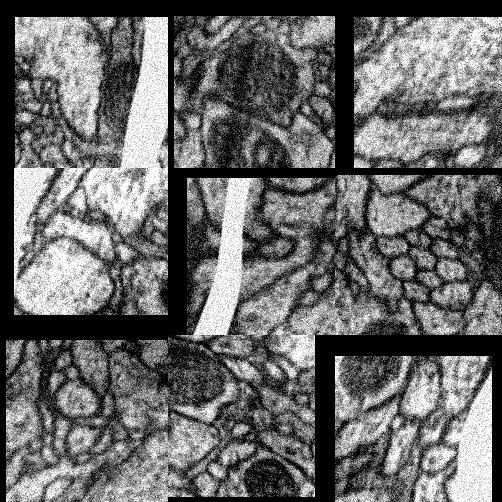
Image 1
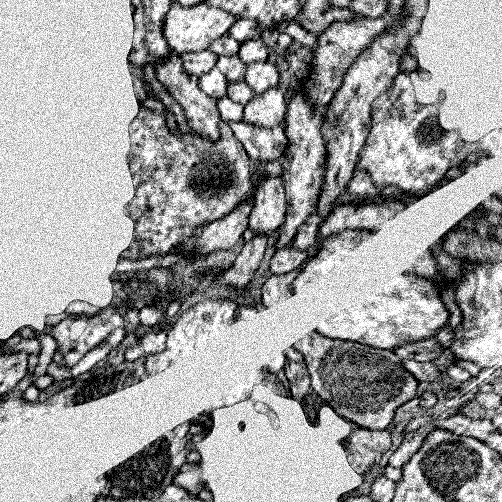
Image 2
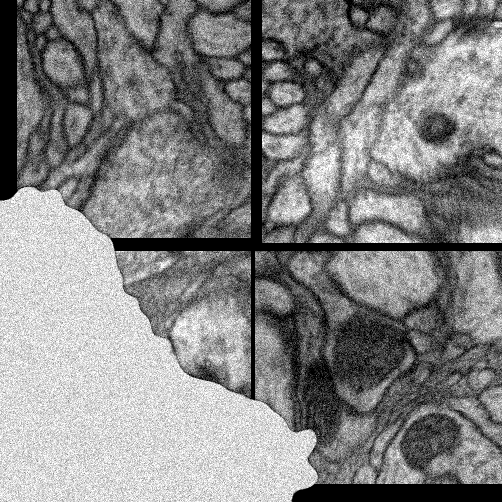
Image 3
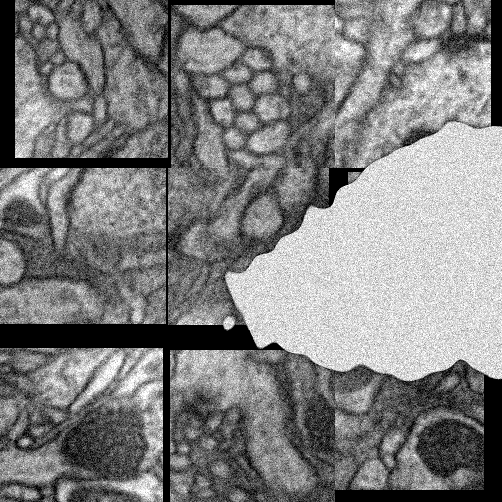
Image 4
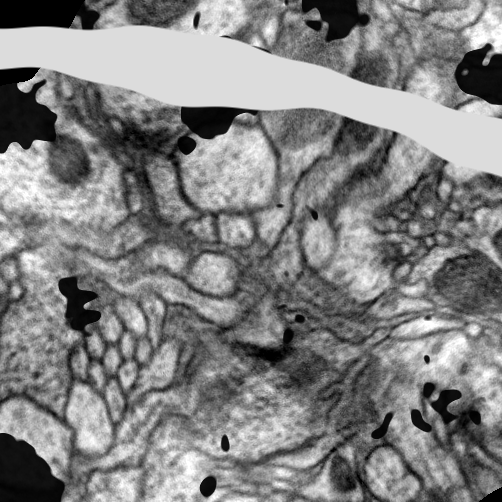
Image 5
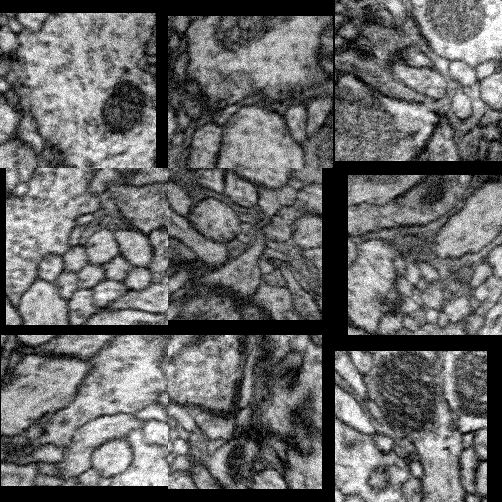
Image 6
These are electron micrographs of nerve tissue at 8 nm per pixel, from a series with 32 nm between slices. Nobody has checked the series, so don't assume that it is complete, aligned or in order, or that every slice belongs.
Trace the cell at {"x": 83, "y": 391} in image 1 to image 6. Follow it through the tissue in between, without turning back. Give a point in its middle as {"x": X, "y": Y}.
{"x": 113, "y": 456}

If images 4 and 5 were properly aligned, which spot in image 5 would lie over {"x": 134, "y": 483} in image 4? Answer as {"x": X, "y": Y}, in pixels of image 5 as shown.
{"x": 485, "y": 250}

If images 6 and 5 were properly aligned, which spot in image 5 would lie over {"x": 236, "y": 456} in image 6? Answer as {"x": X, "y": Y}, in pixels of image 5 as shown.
{"x": 341, "y": 464}

